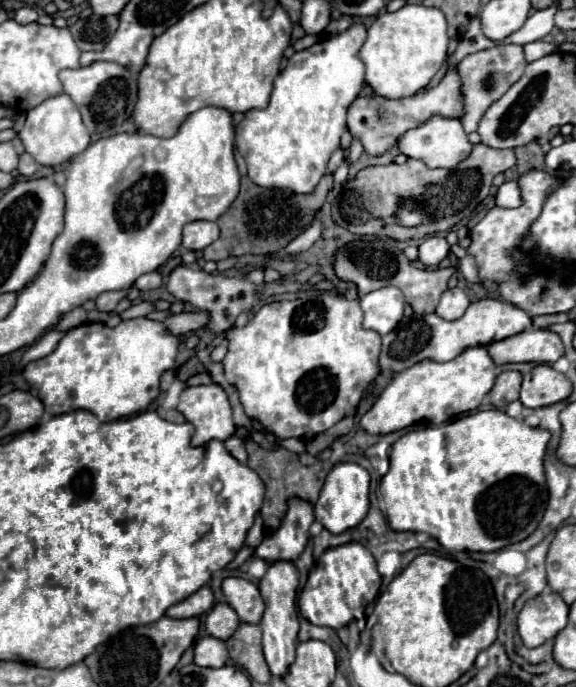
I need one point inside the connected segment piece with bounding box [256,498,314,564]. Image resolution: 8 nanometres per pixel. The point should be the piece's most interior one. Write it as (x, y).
(288, 542)

